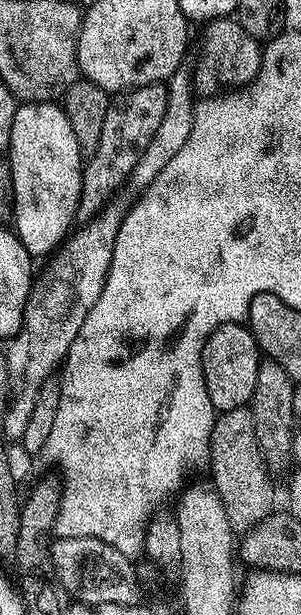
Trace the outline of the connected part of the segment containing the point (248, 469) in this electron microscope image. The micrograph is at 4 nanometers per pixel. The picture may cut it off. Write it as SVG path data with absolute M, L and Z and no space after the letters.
M250 408L234 409L219 413L211 432L209 458L211 457L211 478L216 495L229 515L229 523L236 534L242 535L257 523L261 523L276 508L275 493L271 490L268 466L263 463L259 452L255 424Z

